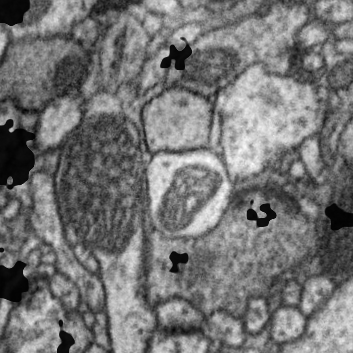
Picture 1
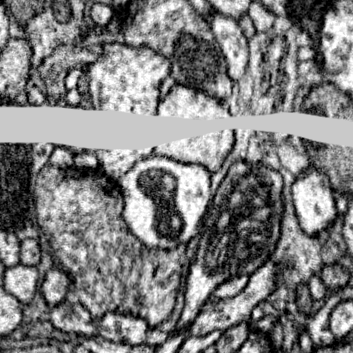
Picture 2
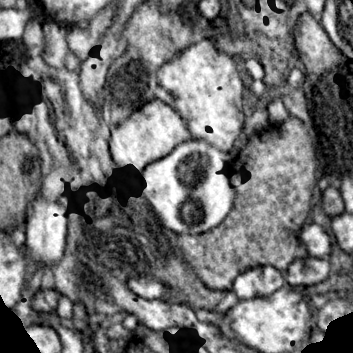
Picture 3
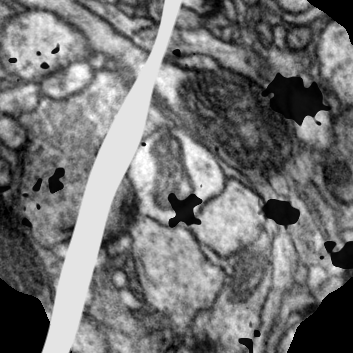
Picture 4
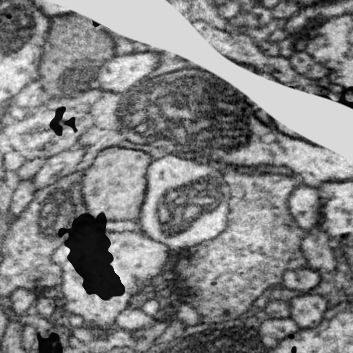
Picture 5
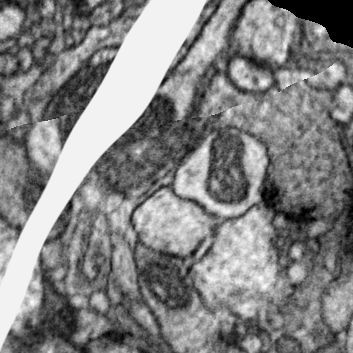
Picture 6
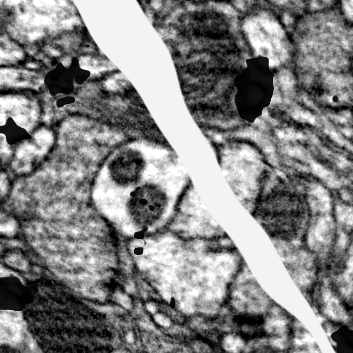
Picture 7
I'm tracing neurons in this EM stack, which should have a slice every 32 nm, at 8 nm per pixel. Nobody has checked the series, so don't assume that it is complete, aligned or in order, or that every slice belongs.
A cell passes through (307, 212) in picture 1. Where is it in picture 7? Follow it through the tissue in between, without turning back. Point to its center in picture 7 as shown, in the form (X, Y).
(121, 299)

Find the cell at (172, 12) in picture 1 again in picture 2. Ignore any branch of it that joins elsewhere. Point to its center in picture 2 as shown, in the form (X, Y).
(274, 1)

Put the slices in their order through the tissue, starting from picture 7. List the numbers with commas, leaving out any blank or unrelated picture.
7, 3, 2, 4, 6, 5, 1

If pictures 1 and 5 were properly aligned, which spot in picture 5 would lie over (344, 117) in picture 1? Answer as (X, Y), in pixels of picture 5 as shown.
(96, 349)

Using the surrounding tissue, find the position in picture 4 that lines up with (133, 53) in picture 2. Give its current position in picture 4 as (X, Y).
(197, 304)

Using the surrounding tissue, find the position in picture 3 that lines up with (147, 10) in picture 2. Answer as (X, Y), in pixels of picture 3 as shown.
(166, 15)

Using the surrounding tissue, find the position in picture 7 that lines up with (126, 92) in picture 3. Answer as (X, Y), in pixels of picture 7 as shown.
(280, 206)

